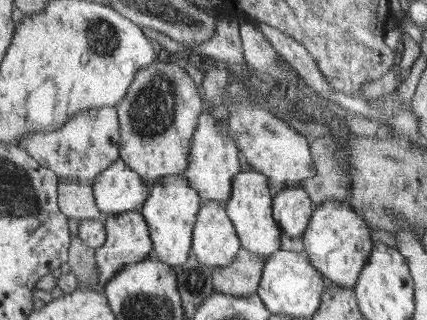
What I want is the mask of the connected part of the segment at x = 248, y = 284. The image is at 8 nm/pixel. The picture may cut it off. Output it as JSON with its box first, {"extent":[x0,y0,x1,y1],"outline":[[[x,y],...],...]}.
{"extent":[213,249,266,295],"outline":[[[241,249],[235,261],[213,269],[213,291],[233,295],[257,293],[266,262],[263,255]]]}

